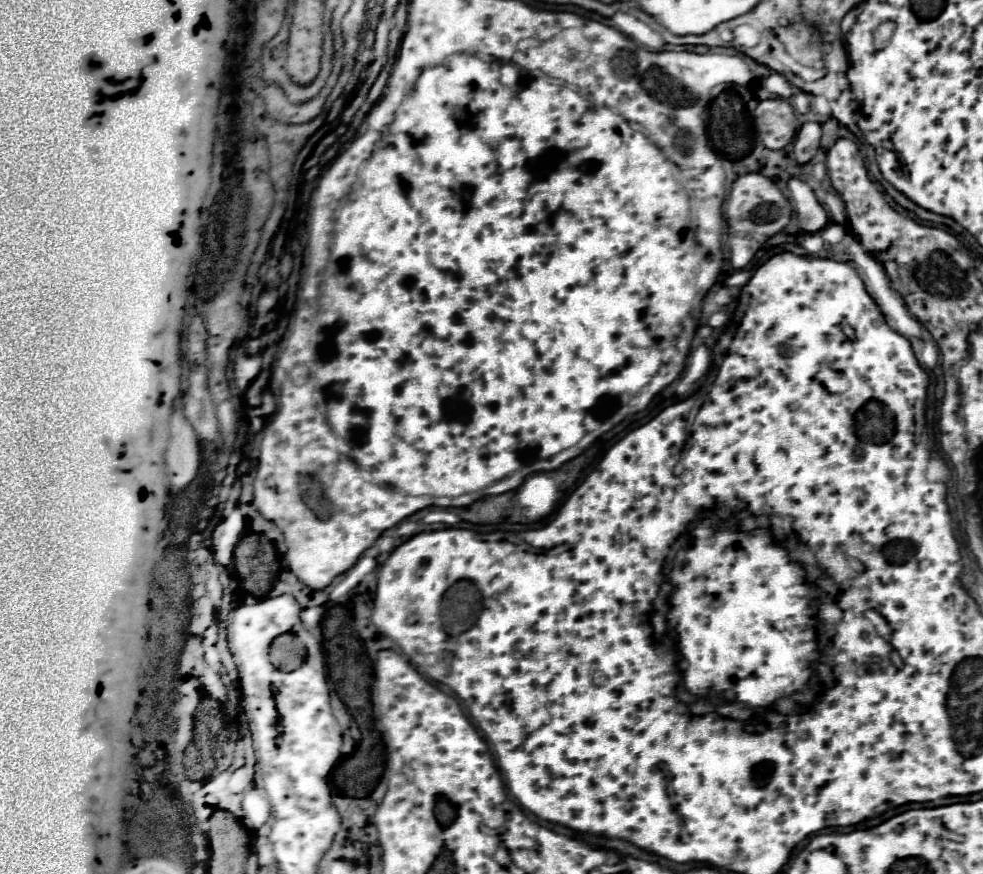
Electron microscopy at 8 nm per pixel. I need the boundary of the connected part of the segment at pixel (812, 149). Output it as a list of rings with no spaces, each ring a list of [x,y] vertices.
[[[805,123],[797,137],[795,137],[795,145],[793,145],[793,153],[799,165],[811,161],[811,157],[817,153],[819,149],[819,139],[821,139],[821,125],[819,123]]]

